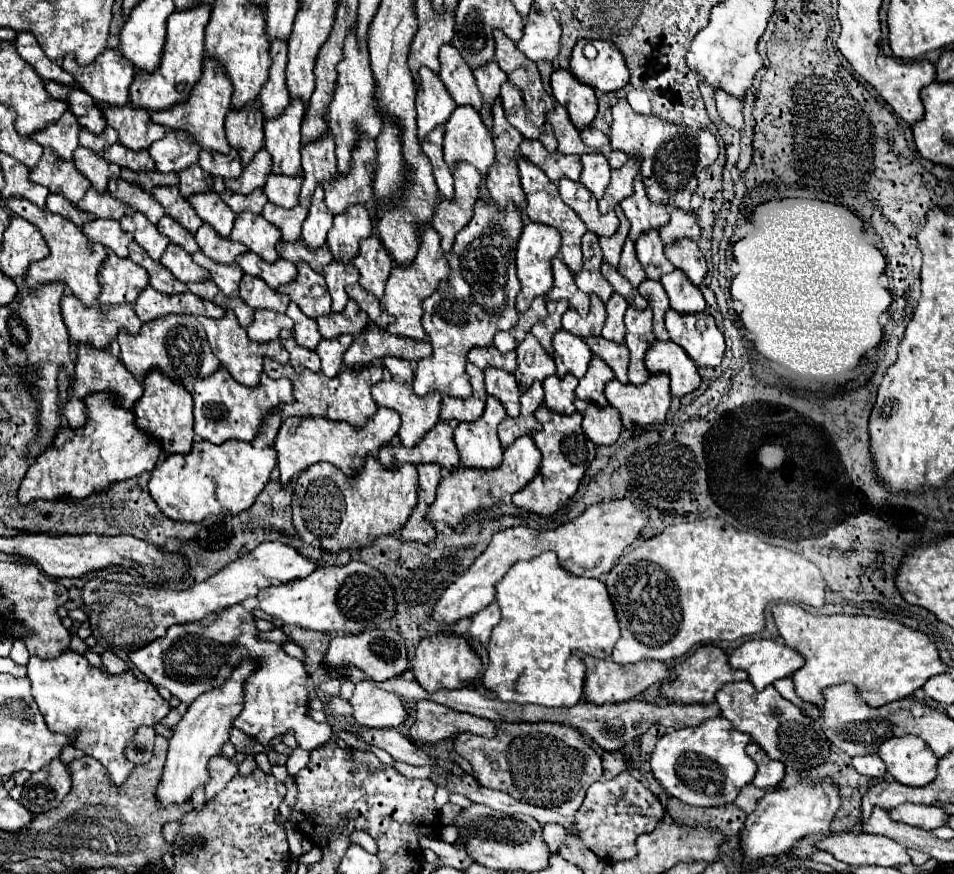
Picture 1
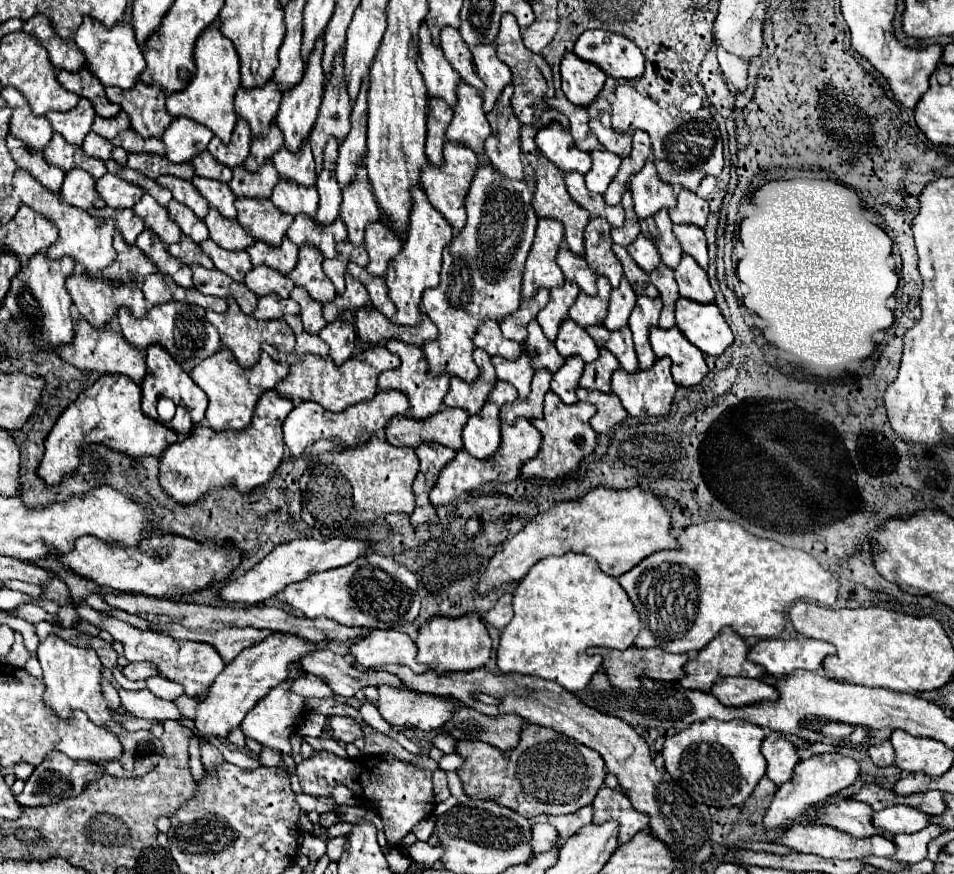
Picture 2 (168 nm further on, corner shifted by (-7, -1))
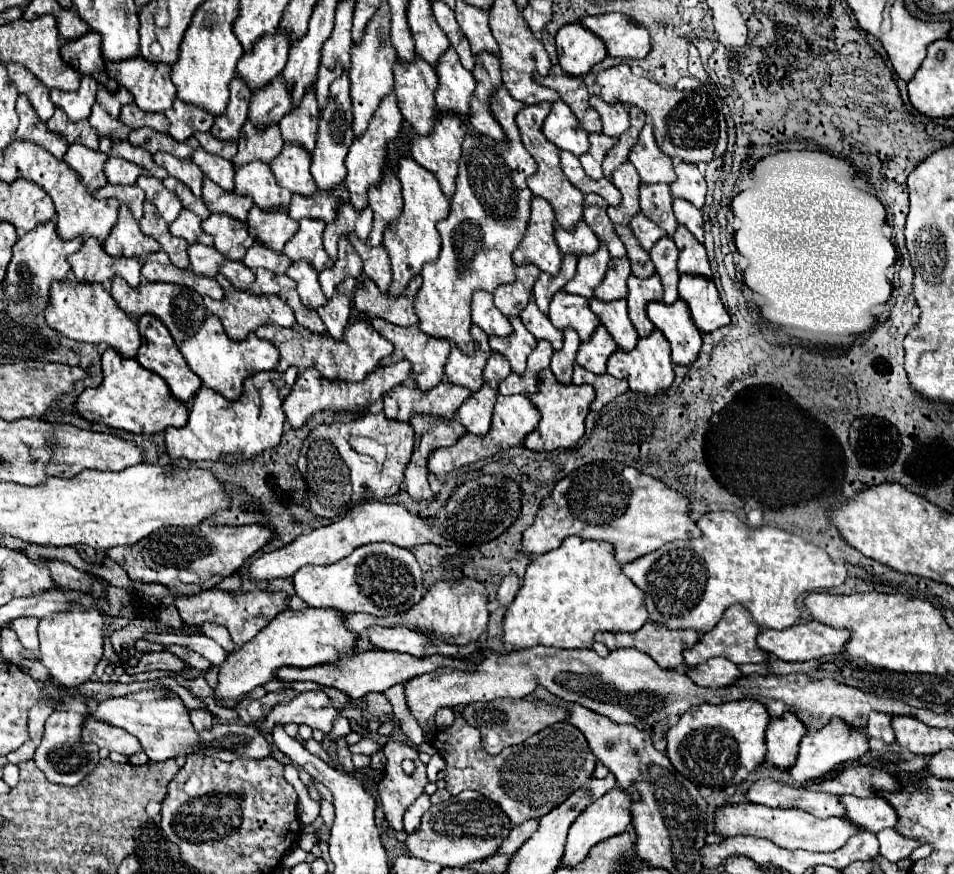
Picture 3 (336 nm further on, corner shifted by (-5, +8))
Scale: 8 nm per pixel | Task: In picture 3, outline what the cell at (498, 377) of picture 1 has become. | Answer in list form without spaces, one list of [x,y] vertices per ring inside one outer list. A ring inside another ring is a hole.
[[[510,316],[510,324],[512,324],[514,332],[506,338],[492,336],[490,338],[490,348],[492,348],[492,352],[500,352],[508,358],[508,362],[512,366],[512,372],[522,374],[526,370],[528,354],[536,348],[536,338],[524,328],[524,324],[518,316]]]

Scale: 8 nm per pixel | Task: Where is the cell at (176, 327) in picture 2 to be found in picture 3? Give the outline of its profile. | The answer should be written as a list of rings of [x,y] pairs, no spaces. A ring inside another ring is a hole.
[[[116,276],[116,278],[112,278],[110,294],[120,304],[120,308],[126,314],[134,316],[134,318],[140,318],[142,314],[158,316],[164,322],[164,326],[170,330],[170,334],[176,340],[176,344],[184,342],[184,338],[188,338],[188,334],[196,332],[200,322],[206,316],[206,306],[204,306],[202,296],[198,292],[186,288],[186,286],[180,286],[180,284],[146,282],[146,284],[140,284],[138,288],[132,288],[132,286],[128,286],[128,282],[124,282],[120,276]]]

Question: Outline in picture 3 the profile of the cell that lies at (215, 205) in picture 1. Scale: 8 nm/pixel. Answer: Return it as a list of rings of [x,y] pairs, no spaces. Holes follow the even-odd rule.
[[[196,148],[192,154],[192,162],[200,166],[200,170],[214,180],[220,188],[232,192],[234,190],[234,164],[232,160],[220,158],[216,154],[206,154],[204,148]]]

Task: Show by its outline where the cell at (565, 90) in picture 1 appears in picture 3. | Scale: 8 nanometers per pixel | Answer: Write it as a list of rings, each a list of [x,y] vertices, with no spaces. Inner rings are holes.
[[[580,22],[566,24],[556,34],[558,60],[566,74],[586,74],[594,64],[606,58],[604,42]]]

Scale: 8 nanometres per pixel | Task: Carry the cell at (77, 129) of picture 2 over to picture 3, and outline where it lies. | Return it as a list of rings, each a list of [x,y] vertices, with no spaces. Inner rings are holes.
[[[82,76],[78,90],[74,92],[52,90],[50,98],[56,106],[60,106],[68,114],[68,118],[72,118],[72,122],[78,122],[88,118],[90,108],[96,102],[96,90],[98,90],[98,82],[92,76]]]

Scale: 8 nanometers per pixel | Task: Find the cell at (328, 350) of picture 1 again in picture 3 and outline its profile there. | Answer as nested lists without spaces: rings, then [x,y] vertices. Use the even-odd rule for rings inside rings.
[[[346,278],[342,284],[338,284],[334,296],[324,306],[320,306],[320,310],[316,310],[322,318],[322,322],[326,324],[328,334],[336,340],[342,338],[344,328],[348,324],[348,316],[350,316],[350,296],[348,294],[354,288],[352,280],[354,278]]]

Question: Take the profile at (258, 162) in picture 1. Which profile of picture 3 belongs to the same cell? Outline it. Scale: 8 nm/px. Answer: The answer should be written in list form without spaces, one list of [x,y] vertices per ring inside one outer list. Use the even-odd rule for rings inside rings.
[[[280,74],[280,78],[274,78],[272,82],[268,82],[268,86],[252,92],[248,116],[254,124],[264,126],[278,122],[290,110],[292,110],[292,96]]]

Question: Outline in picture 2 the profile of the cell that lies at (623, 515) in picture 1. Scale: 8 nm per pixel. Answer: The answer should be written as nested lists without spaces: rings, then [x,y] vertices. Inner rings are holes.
[[[596,487],[580,501],[556,503],[548,513],[536,515],[520,533],[502,543],[480,577],[478,593],[486,595],[506,583],[516,583],[534,561],[548,555],[562,555],[568,551],[584,553],[598,563],[600,571],[610,577],[620,577],[654,551],[676,547],[678,543],[670,535],[670,515],[666,515],[654,495],[640,489],[610,491]]]

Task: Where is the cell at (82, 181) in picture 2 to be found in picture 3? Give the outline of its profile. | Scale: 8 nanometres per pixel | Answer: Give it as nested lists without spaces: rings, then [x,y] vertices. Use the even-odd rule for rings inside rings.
[[[80,144],[68,146],[68,152],[64,154],[64,162],[80,174],[82,182],[86,184],[86,188],[90,192],[98,190],[100,186],[104,186],[108,182],[104,176],[104,162],[106,160],[108,160],[108,154],[90,150]]]

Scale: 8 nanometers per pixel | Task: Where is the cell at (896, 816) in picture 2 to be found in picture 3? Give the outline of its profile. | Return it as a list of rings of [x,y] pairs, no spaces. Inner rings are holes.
[[[840,796],[842,806],[846,808],[846,818],[854,826],[860,826],[868,832],[880,832],[884,828],[894,828],[898,822],[896,812],[882,796],[856,798],[856,796]]]

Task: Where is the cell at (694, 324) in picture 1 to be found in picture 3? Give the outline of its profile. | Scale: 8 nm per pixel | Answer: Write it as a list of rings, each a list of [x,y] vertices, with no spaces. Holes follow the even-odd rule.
[[[680,274],[678,292],[680,292],[680,298],[688,302],[694,324],[702,332],[712,332],[720,326],[730,324],[730,316],[722,306],[718,290],[710,278]]]

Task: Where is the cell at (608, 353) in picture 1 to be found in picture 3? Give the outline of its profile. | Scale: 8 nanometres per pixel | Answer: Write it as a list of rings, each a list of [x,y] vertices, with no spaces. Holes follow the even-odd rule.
[[[592,298],[590,308],[596,312],[600,322],[614,336],[620,350],[632,350],[636,346],[638,334],[636,334],[636,328],[632,328],[632,322],[628,318],[626,298],[612,300],[612,302],[600,302],[600,300]]]

